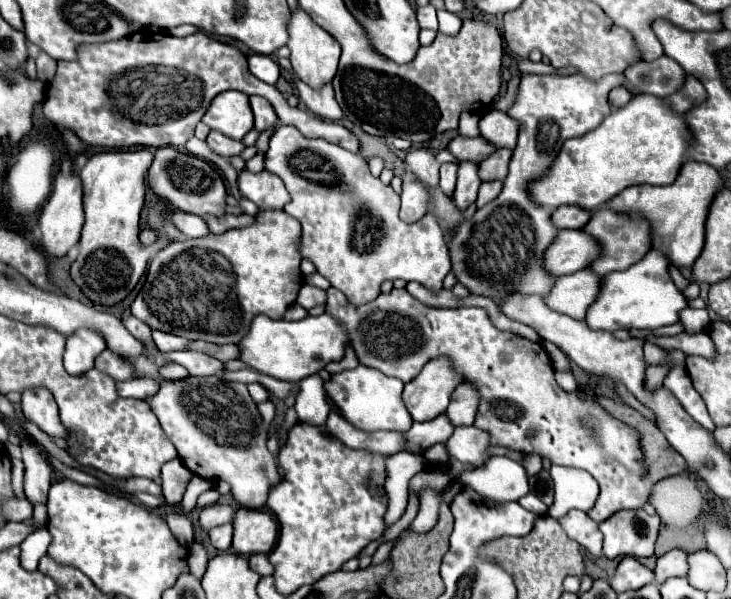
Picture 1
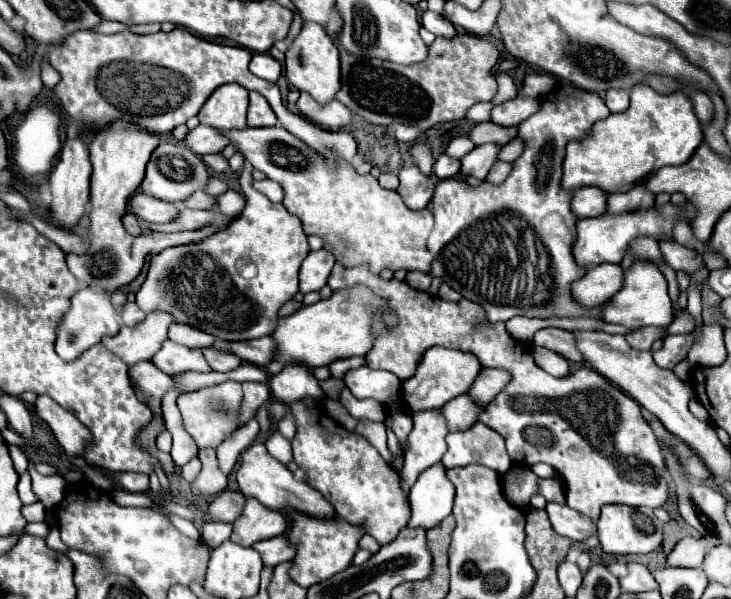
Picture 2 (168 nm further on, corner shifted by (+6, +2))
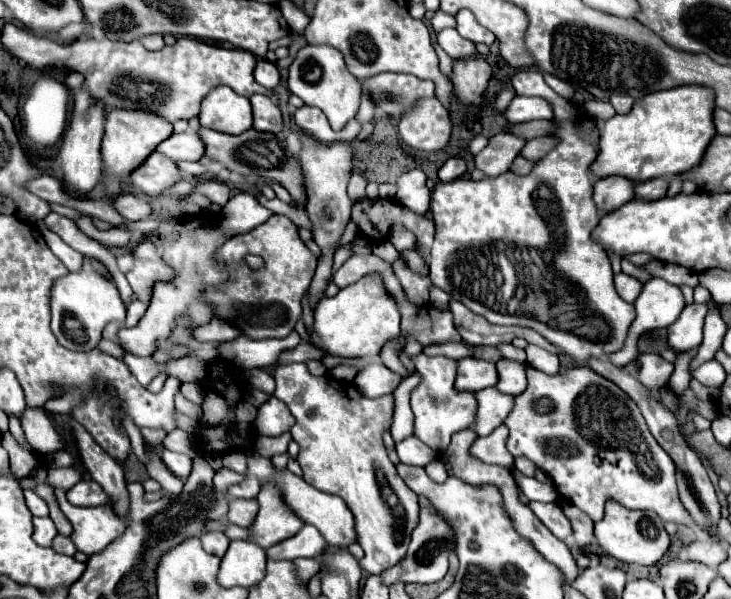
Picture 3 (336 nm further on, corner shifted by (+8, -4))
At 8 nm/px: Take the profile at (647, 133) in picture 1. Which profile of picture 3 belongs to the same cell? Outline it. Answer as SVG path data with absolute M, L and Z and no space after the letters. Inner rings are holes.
M681 86L635 100L629 114L615 114L605 122L599 140L599 156L591 164L591 174L597 178L625 176L639 184L691 170L701 162L707 144L715 136L713 98L713 90L709 88Z

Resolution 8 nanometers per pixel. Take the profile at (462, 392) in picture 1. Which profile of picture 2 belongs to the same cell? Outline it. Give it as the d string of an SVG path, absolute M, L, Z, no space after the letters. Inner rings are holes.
M485 368L469 392L471 396L475 396L475 400L479 400L479 404L485 406L509 384L509 380L511 380L509 372L501 368Z

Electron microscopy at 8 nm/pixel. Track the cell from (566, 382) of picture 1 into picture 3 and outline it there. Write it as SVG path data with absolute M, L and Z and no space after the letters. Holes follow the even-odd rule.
M531 344L525 348L525 352L527 352L527 364L533 366L535 370L541 370L541 372L551 374L551 376L559 374L559 358L555 354L551 354L543 348L531 346Z

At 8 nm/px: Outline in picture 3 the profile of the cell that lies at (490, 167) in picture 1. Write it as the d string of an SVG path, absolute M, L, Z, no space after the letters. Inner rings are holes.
M551 136L533 138L533 140L529 140L529 142L523 146L523 150L521 150L519 156L527 158L527 160L539 160L539 158L541 158L543 154L547 154L553 146L555 146L555 140L553 140Z

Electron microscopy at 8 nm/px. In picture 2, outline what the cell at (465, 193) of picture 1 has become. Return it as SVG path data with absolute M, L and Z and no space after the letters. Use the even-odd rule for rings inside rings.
M481 144L475 146L463 160L461 160L461 172L471 174L473 178L487 178L491 166L497 162L501 146L499 144Z

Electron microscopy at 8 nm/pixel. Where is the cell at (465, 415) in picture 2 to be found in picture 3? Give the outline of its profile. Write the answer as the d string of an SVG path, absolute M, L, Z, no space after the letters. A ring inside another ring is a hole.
M485 388L475 392L475 398L477 398L477 414L471 430L477 436L487 436L497 426L501 426L507 414L511 412L513 396L501 394L499 390L493 390L493 388Z

